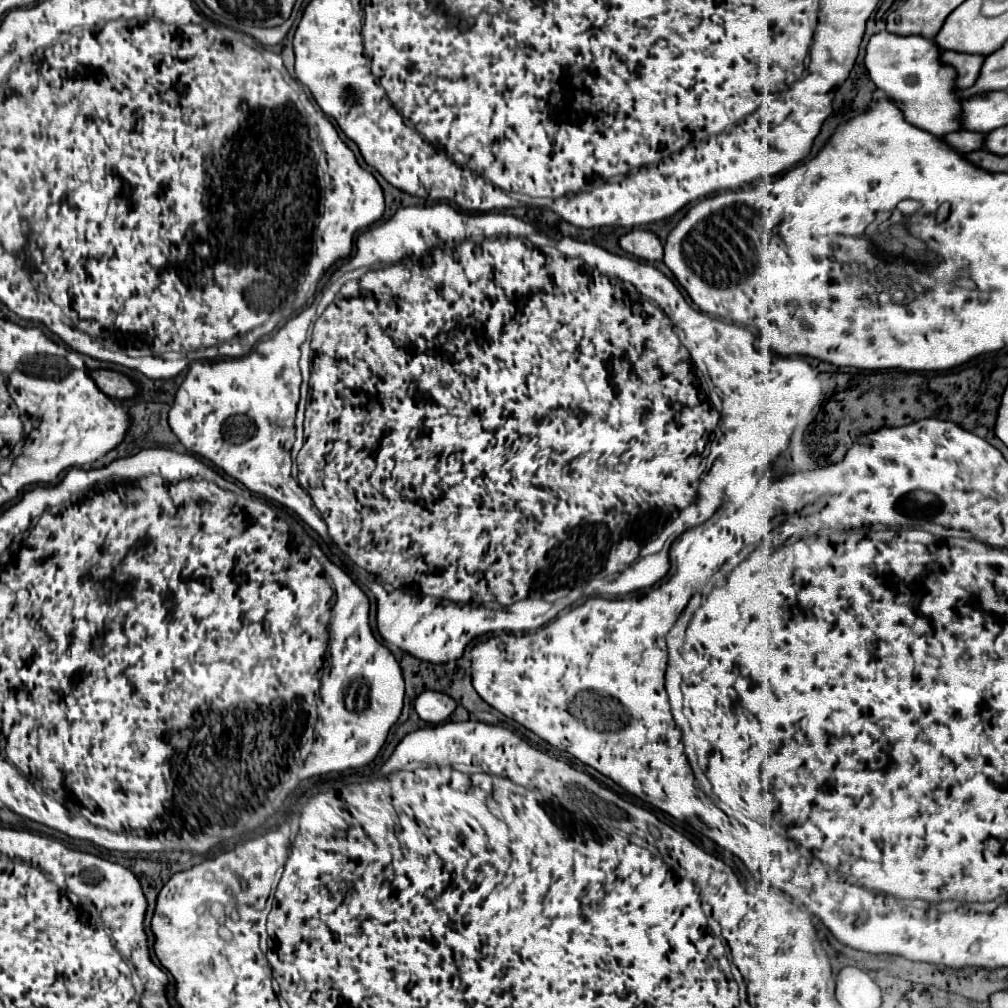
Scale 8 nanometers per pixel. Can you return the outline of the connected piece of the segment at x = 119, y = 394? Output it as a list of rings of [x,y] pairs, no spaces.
[[[95,370],[89,376],[93,378],[93,382],[97,384],[97,388],[103,394],[107,394],[115,400],[131,398],[137,392],[137,386],[125,374],[119,374],[119,372],[113,372],[113,370]]]

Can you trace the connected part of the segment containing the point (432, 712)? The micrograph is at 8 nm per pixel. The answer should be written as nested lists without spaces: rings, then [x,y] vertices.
[[[425,690],[415,698],[415,712],[421,720],[431,724],[445,722],[455,712],[455,706],[457,704],[451,696],[435,690]]]

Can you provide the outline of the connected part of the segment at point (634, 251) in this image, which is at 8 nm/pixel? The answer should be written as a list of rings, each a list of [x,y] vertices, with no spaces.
[[[631,230],[619,238],[619,246],[631,256],[647,262],[655,262],[663,258],[663,246],[659,238],[649,230]]]

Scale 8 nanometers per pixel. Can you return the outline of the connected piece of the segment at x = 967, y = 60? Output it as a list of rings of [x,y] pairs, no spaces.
[[[945,50],[943,52],[943,60],[947,60],[947,64],[955,66],[959,72],[959,88],[971,88],[983,68],[985,56],[981,54],[961,54],[961,52],[953,52],[953,50]]]

